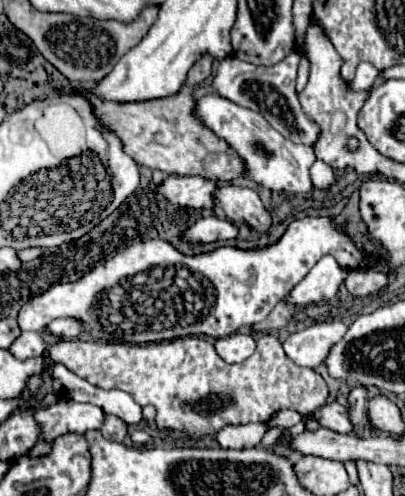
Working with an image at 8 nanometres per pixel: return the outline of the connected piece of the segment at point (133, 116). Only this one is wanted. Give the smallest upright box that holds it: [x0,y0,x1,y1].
[83,55,245,181]

